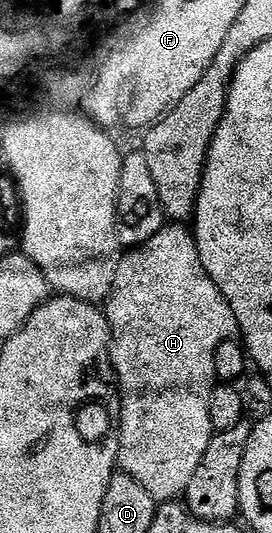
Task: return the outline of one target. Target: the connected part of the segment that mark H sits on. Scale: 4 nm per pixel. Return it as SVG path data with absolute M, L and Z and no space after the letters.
M169 223L150 242L125 251L114 274L106 301L106 315L112 335L112 370L120 394L119 471L142 482L157 502L172 502L187 493L194 470L210 446L214 429L210 422L210 398L216 387L214 358L222 342L233 339L240 327L228 300L206 274L191 227Z

